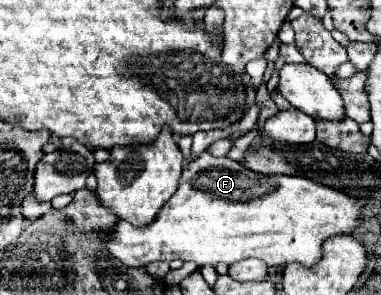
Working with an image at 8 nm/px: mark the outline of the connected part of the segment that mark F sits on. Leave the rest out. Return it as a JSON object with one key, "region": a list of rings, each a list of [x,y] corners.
{"region":[[[205,151],[197,159],[189,161],[189,165],[185,165],[179,179],[179,189],[149,225],[135,227],[127,221],[117,221],[111,231],[87,231],[83,233],[83,237],[101,241],[105,249],[127,267],[145,267],[157,261],[171,263],[173,259],[193,261],[199,267],[217,263],[233,265],[251,257],[261,259],[263,263],[273,267],[293,261],[311,267],[317,259],[321,259],[321,243],[325,239],[337,233],[351,233],[357,225],[359,207],[347,193],[337,193],[337,189],[329,189],[303,177],[251,173],[251,169],[245,169],[245,165],[239,161],[233,161],[229,157],[213,157]]]}

